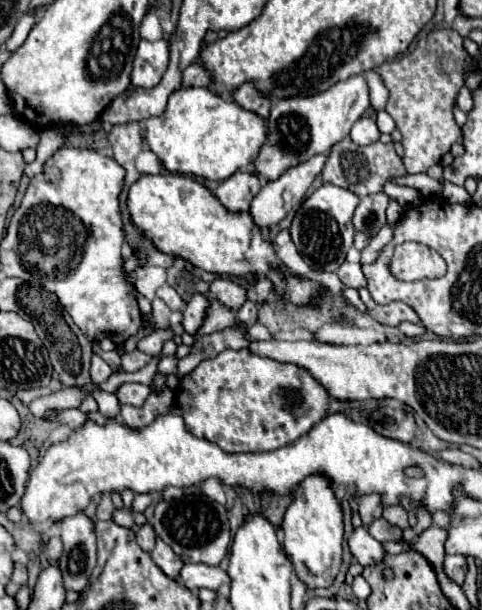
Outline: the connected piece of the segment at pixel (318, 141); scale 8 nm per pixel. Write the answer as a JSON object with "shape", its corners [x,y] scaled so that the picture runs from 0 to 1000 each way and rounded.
{"shape":[[[737,121],[720,131],[707,131],[678,144],[674,151],[637,157],[637,161],[587,161],[562,177],[558,190],[558,223],[546,236],[546,246],[529,259],[529,282],[550,289],[554,295],[579,292],[579,282],[595,279],[595,272],[612,272],[633,266],[649,252],[666,252],[687,246],[695,233],[716,226],[737,197],[753,190],[766,177],[766,144],[753,121]]]}

